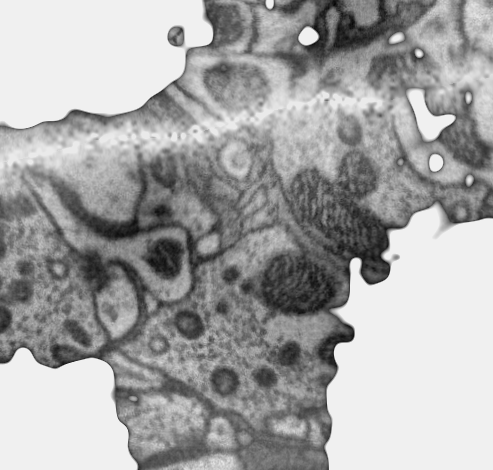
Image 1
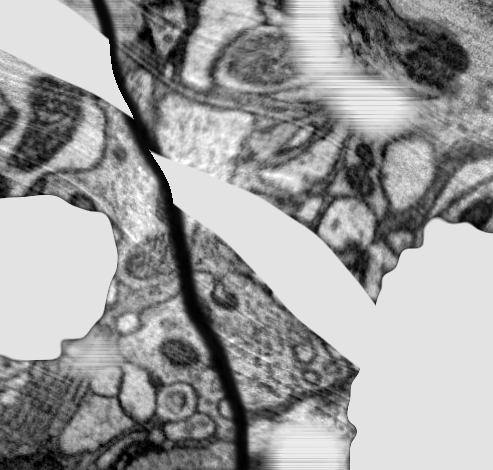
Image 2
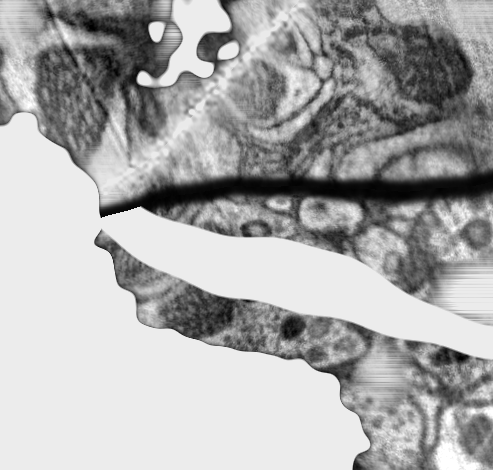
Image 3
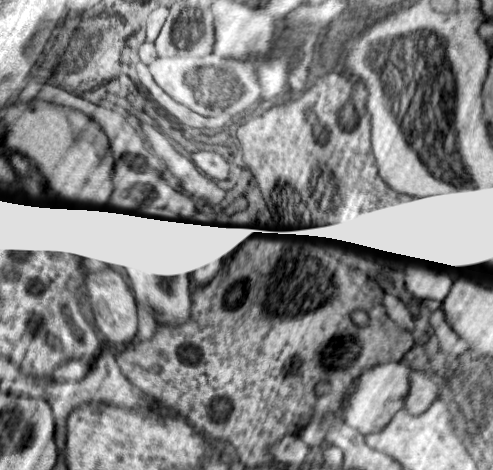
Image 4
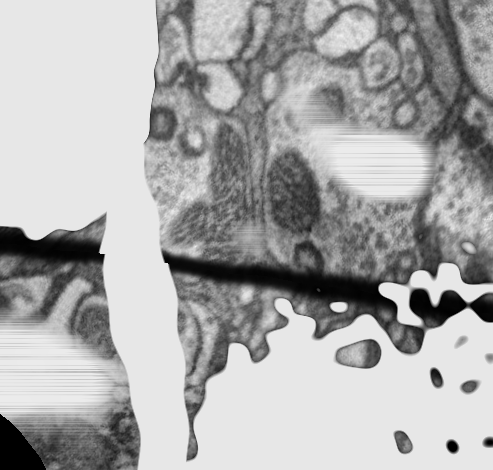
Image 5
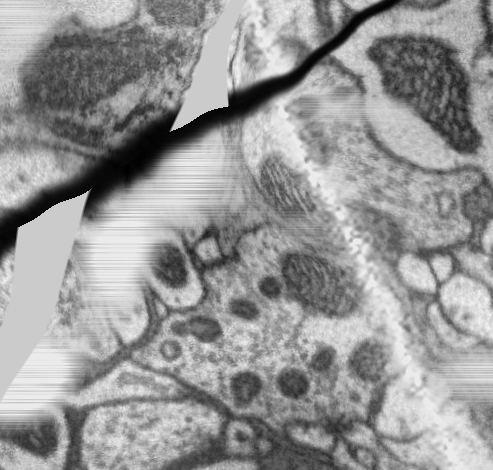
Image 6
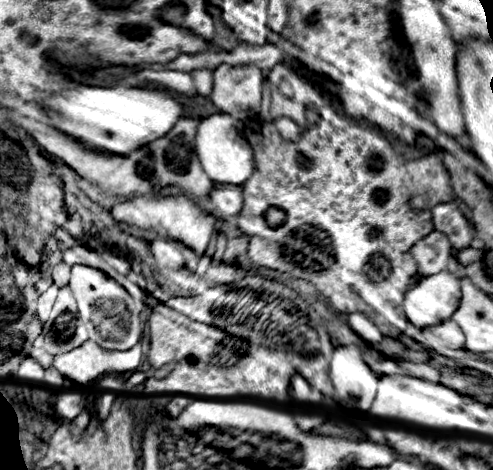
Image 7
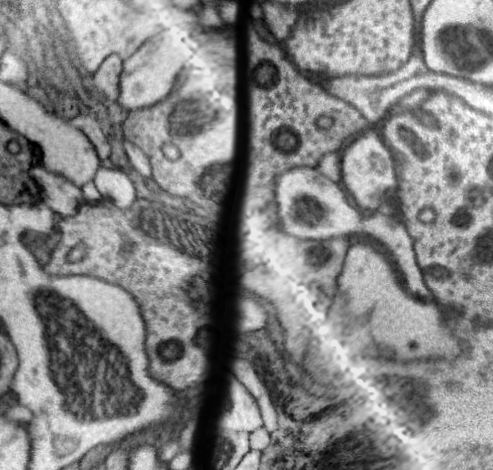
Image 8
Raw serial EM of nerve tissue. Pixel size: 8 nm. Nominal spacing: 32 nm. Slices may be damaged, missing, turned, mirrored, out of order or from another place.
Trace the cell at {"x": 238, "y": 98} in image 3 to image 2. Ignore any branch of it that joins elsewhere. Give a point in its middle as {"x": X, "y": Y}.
{"x": 276, "y": 59}

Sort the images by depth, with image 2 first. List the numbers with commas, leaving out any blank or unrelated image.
2, 5, 7, 3, 4, 8, 1, 6

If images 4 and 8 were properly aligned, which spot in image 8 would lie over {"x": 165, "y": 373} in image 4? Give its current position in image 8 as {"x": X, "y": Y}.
{"x": 314, "y": 120}

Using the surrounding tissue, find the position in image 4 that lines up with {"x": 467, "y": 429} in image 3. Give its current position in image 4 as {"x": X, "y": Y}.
{"x": 25, "y": 422}

